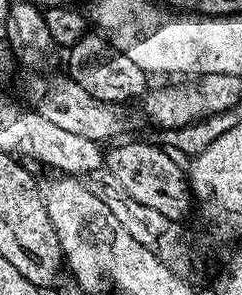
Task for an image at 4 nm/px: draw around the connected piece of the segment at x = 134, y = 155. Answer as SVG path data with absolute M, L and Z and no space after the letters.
M136 140L133 144L120 144L117 148L107 149L103 157L103 167L110 175L111 183L124 191L124 195L134 198L134 202L142 202L142 206L150 206L158 210L166 219L180 222L180 219L191 209L194 197L186 179L185 169L176 165L176 160L168 152L163 152L156 144L143 144Z

